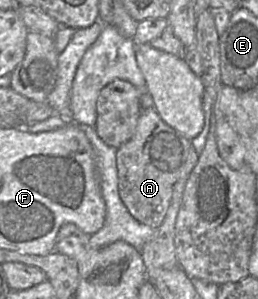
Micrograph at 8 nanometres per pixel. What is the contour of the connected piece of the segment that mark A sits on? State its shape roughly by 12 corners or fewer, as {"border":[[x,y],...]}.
{"border":[[141,111],[116,153],[120,198],[163,223],[190,140]]}

